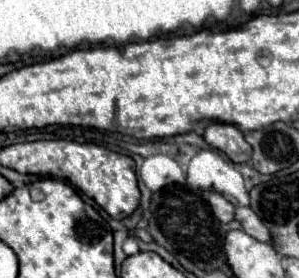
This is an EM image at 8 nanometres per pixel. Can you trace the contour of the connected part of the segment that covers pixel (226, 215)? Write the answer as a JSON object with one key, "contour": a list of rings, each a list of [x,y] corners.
{"contour":[[[211,193],[209,195],[209,205],[211,205],[211,211],[213,211],[213,215],[221,221],[221,223],[229,223],[229,221],[233,221],[233,217],[235,217],[235,207],[221,195],[221,193]]]}

